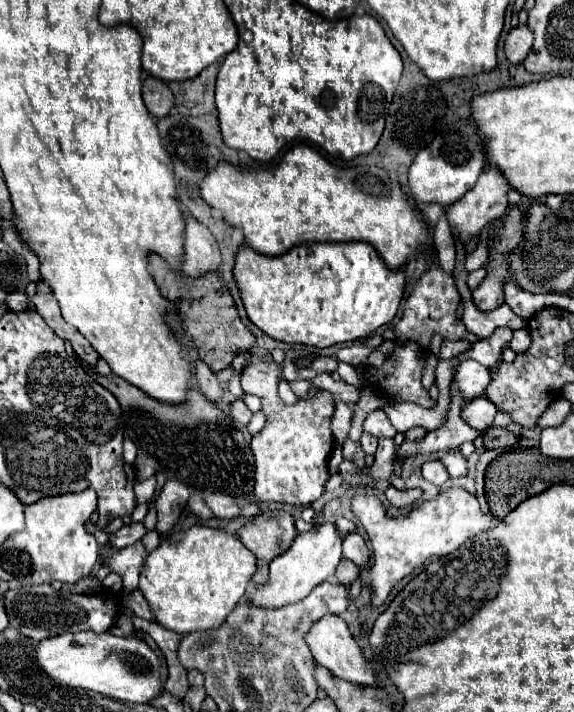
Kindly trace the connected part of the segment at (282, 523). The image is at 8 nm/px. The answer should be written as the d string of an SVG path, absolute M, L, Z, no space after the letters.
M263 510L237 530L237 538L257 558L257 572L251 578L253 584L265 582L267 564L275 556L283 554L293 544L297 534L295 520L285 510Z

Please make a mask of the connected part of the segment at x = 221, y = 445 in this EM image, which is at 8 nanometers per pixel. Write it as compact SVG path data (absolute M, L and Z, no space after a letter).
M99 376L97 382L121 404L127 438L137 446L135 470L139 478L151 478L155 472L163 472L169 480L201 492L225 492L235 498L245 498L253 492L253 454L249 444L235 428L231 416L201 392L187 390L185 402L167 404L147 396L119 376Z

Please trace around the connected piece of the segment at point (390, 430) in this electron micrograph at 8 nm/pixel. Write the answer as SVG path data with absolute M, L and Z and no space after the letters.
M373 410L373 412L365 418L363 428L365 428L365 432L369 432L369 434L373 434L373 436L377 436L377 438L381 438L381 436L393 438L395 432L397 432L397 430L391 426L391 422L389 422L389 418L387 418L387 414L385 414L383 410Z

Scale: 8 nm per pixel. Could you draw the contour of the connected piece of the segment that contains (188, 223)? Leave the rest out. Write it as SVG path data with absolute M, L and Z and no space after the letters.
M183 212L185 236L183 236L183 272L187 276L199 276L207 270L219 270L221 254L213 234L197 218Z

